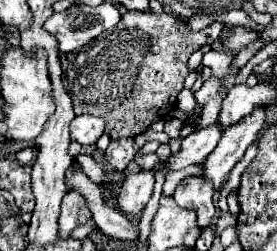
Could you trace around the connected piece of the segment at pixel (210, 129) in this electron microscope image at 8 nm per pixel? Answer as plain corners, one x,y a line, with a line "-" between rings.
217,122
211,126
199,128
197,132
191,132
189,136
183,138
181,152
171,154
167,160
161,160
159,166
155,166
155,170
161,166
167,166
171,170
181,170
191,164
201,164
205,160
205,156
209,156
209,152
213,152
213,148
221,140
221,132
223,132
223,128

